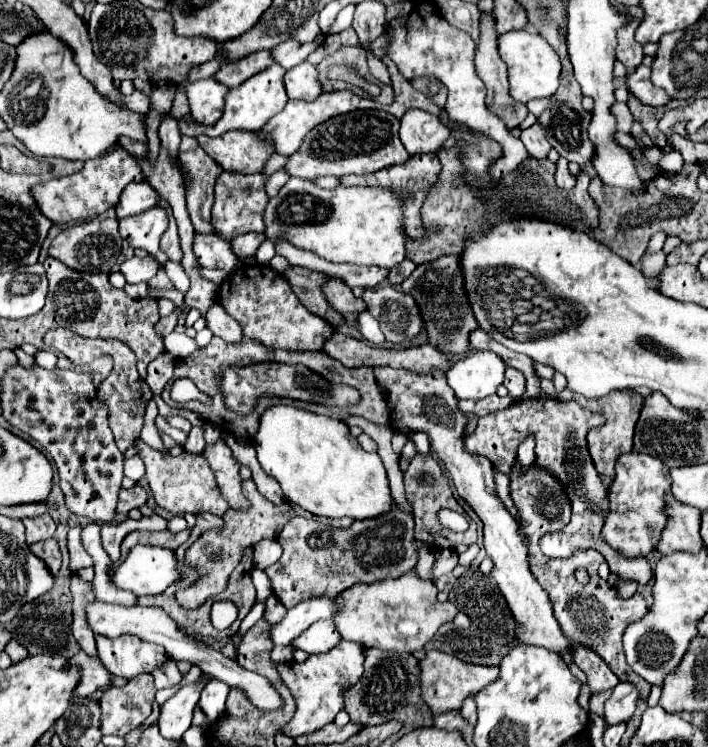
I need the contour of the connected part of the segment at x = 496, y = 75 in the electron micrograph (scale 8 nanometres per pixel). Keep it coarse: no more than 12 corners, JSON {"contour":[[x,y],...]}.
{"contour":[[491,14],[481,16],[475,54],[487,106],[517,128],[527,106],[509,96],[507,66],[497,52]]}

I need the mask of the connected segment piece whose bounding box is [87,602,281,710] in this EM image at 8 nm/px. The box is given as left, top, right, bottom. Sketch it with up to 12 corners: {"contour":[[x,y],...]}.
{"contour":[[87,606],[95,634],[139,636],[201,672],[281,708],[267,678],[179,630],[163,608]]}

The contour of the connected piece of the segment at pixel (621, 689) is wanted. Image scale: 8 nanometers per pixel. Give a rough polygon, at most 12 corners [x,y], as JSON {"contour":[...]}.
{"contour":[[613,688],[605,702],[607,726],[627,722],[635,712],[637,688]]}

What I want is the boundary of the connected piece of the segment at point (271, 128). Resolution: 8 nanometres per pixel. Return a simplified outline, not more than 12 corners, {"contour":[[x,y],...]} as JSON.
{"contour":[[351,90],[289,100],[257,134],[291,156],[317,124],[377,102]]}

